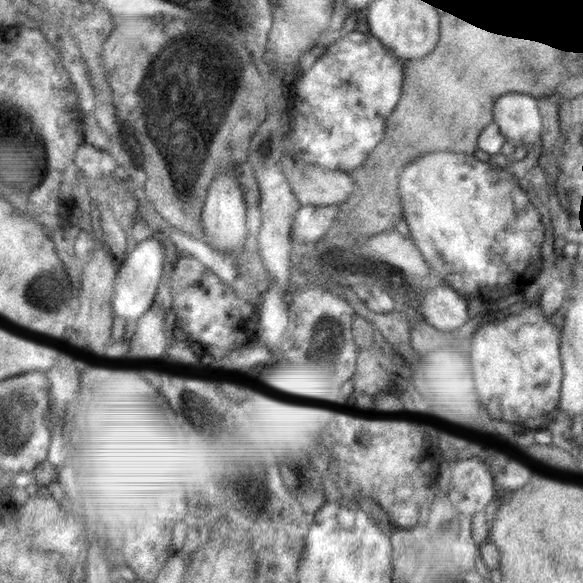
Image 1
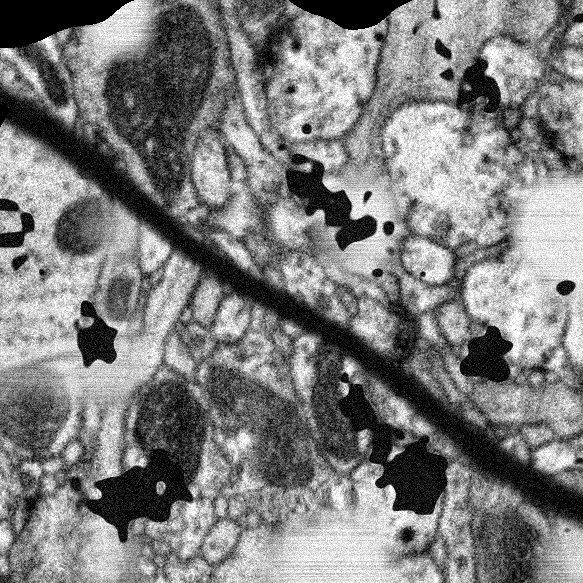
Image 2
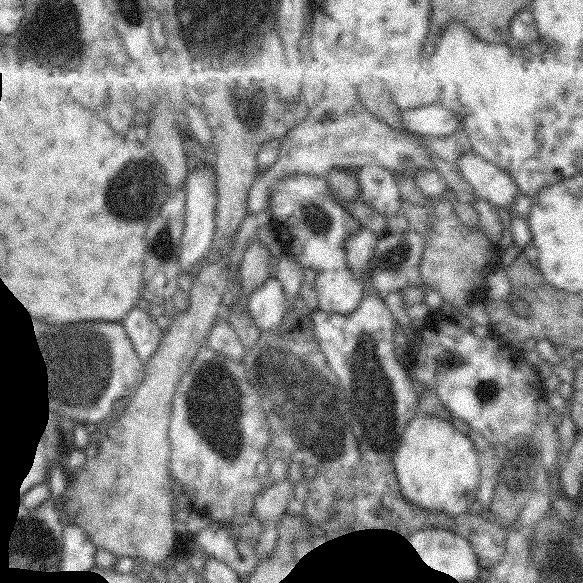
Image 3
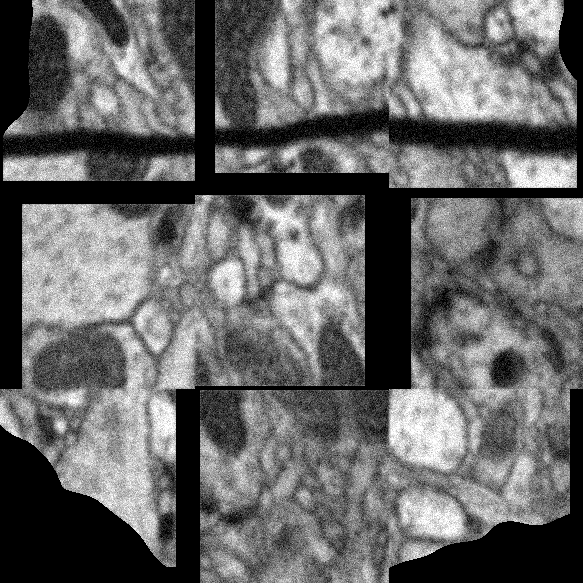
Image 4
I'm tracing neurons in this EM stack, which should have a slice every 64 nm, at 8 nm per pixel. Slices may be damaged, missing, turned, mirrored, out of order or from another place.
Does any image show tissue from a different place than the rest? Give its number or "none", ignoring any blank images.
none

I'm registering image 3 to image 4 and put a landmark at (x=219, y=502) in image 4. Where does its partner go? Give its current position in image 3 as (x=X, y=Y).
(x=211, y=507)

